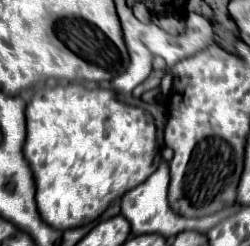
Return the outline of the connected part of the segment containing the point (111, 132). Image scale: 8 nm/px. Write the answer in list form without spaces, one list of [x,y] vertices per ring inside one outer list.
[[[66,84],[66,86],[42,86],[38,88],[38,92],[32,96],[32,100],[26,106],[26,142],[24,142],[24,158],[30,164],[30,170],[34,174],[34,182],[36,182],[36,204],[38,204],[38,212],[42,216],[42,220],[56,228],[56,230],[68,230],[68,228],[76,228],[82,224],[88,224],[92,220],[96,220],[110,204],[112,200],[120,198],[124,192],[128,192],[130,188],[142,184],[154,170],[154,154],[158,150],[158,126],[156,120],[152,116],[150,110],[146,110],[144,104],[126,104],[118,94],[114,94],[108,88],[84,88],[82,84]]]

